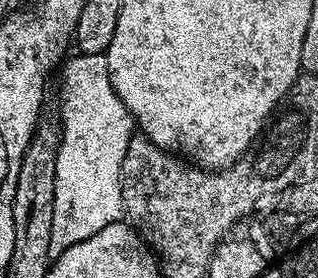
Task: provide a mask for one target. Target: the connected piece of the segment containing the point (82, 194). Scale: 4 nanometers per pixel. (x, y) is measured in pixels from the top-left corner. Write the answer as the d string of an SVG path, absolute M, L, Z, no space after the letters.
M75 53L73 57L67 57L60 70L60 74L62 72L62 116L60 115L62 142L56 152L56 184L52 200L50 248L54 252L72 248L72 244L80 240L88 240L88 236L96 236L100 228L113 222L123 221L122 165L124 152L128 152L128 144L136 133L134 117L130 115L128 108L112 88L105 54Z

